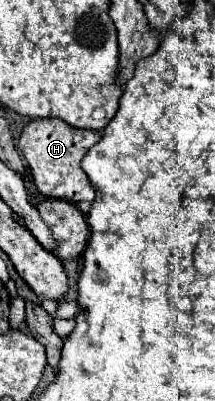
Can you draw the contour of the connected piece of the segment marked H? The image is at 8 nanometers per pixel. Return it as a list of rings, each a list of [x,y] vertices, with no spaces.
[[[33,119],[21,133],[17,147],[29,163],[29,171],[35,179],[35,187],[51,199],[63,199],[71,203],[93,201],[95,191],[89,183],[89,177],[81,169],[83,155],[101,139],[97,131],[75,129],[61,119]]]

